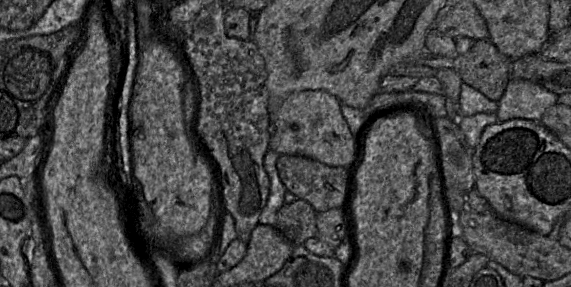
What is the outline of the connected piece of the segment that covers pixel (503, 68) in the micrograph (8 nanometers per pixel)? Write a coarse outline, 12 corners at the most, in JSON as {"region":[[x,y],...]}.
{"region":[[489,39],[459,56],[464,83],[499,101],[512,59]]}

